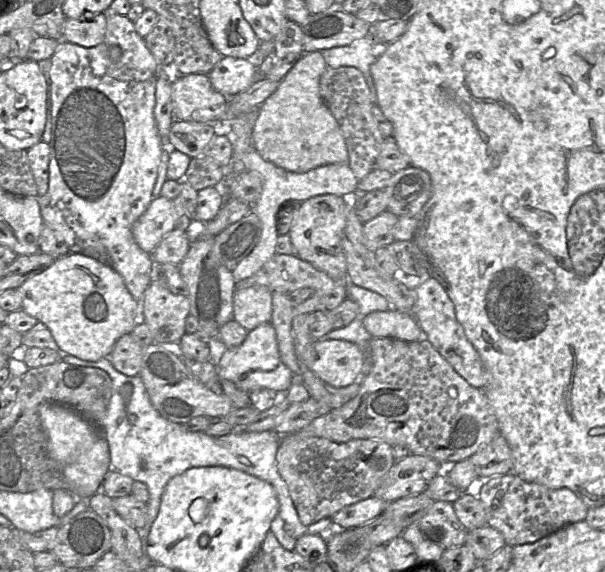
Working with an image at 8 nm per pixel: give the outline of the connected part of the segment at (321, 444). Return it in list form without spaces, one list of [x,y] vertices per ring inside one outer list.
[[[295,432],[281,435],[276,462],[300,521],[304,525],[311,525],[321,519],[331,518],[348,505],[372,497],[397,461],[393,446],[381,440],[353,439],[337,443]]]

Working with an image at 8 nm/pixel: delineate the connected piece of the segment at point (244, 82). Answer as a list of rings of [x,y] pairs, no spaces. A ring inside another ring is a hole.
[[[223,56],[208,76],[217,91],[226,97],[233,97],[257,81],[257,70],[258,67],[248,58]]]

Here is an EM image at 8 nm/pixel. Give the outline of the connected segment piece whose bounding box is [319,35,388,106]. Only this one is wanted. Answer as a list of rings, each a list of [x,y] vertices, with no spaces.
[[[368,35],[350,45],[319,50],[319,52],[329,67],[352,66],[359,69],[366,79],[372,104],[378,106],[376,87],[370,68],[387,46],[388,44],[376,43],[375,39]]]

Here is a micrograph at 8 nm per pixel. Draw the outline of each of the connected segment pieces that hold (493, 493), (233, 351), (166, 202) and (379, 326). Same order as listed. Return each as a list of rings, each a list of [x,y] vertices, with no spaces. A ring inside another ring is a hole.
[[[513,473],[483,480],[477,496],[484,503],[488,525],[499,530],[509,546],[536,542],[565,525],[584,520],[589,511],[589,507],[570,489],[551,489],[537,483],[527,482]]]
[[[271,322],[249,331],[241,345],[226,349],[216,366],[220,376],[247,393],[256,388],[287,391],[294,381],[293,373],[280,358],[276,332]]]
[[[157,196],[134,223],[133,237],[142,250],[151,254],[162,239],[176,229],[175,222],[176,212],[173,200]]]
[[[398,310],[371,312],[363,319],[363,325],[373,338],[392,338],[407,342],[423,338],[423,332],[413,315]]]

